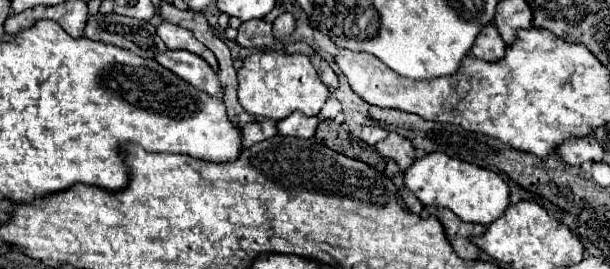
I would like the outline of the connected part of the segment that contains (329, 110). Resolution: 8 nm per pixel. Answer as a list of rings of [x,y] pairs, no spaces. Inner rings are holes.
[[[334,93],[328,97],[328,103],[322,107],[322,111],[318,113],[318,119],[320,121],[324,121],[324,119],[334,119],[336,115],[340,113],[340,103],[338,103],[338,99],[334,97]]]

